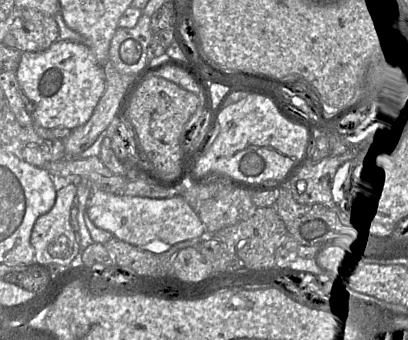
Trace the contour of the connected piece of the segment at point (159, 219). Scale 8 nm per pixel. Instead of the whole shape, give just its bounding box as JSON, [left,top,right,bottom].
[87,190,214,246]

